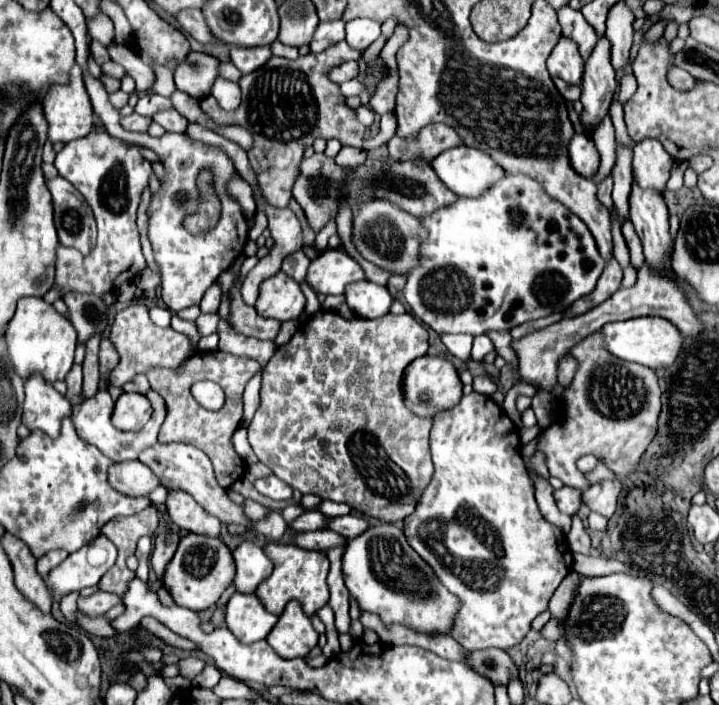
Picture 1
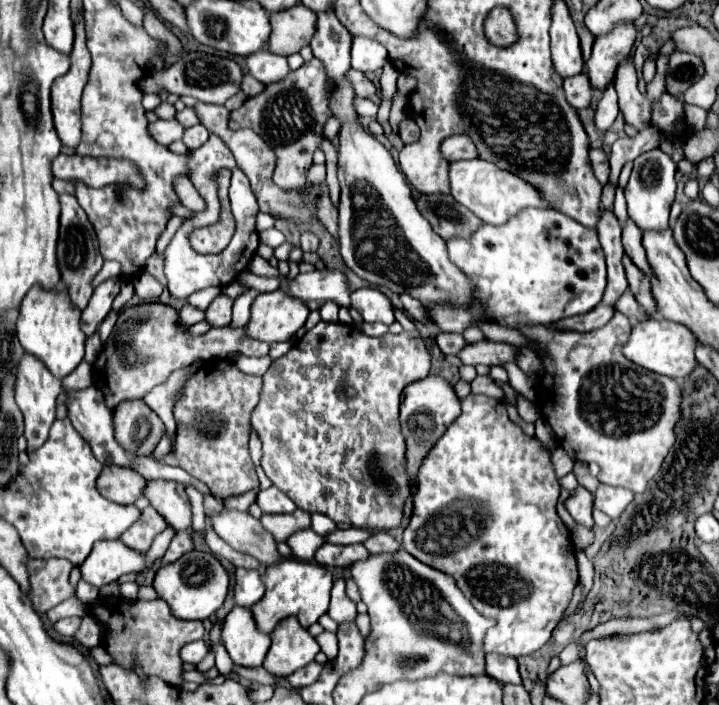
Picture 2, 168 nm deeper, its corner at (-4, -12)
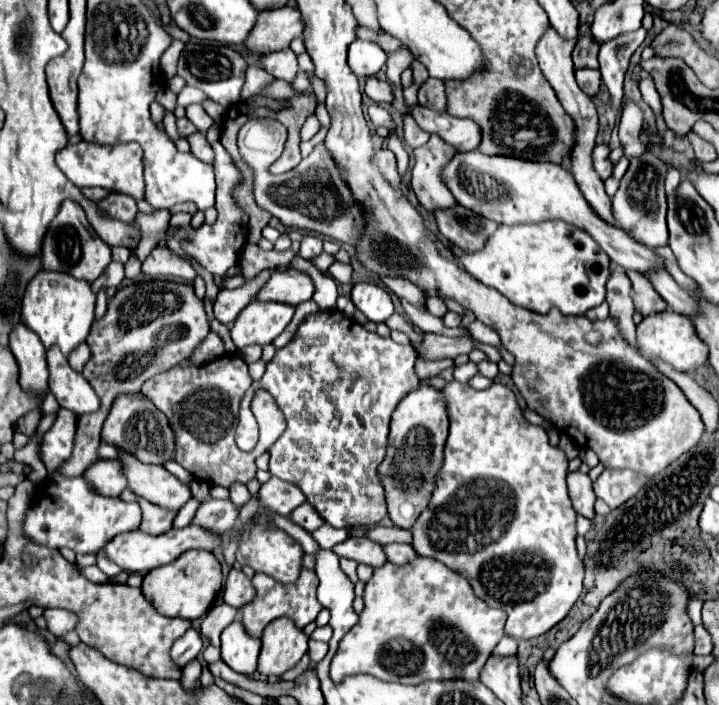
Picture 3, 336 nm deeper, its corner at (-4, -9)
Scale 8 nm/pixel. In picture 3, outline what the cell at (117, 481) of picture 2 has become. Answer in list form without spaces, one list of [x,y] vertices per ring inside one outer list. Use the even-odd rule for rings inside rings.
[[[100,459],[84,471],[84,481],[104,497],[118,497],[126,489],[126,477],[116,459]]]

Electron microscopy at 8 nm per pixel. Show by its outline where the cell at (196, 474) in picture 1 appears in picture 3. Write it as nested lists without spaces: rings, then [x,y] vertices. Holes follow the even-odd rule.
[[[252,527],[250,533],[240,541],[240,547],[236,551],[236,561],[240,565],[248,565],[254,571],[266,573],[278,583],[294,583],[298,579],[302,569],[302,557],[304,557],[304,551],[300,549],[300,543],[294,541],[288,533],[280,529],[264,531],[262,527]]]

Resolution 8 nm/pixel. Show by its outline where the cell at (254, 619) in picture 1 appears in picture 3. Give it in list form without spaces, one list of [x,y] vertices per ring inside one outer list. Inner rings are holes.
[[[240,619],[230,623],[220,635],[222,661],[242,675],[252,675],[256,671],[256,661],[260,653],[260,639],[250,637]]]

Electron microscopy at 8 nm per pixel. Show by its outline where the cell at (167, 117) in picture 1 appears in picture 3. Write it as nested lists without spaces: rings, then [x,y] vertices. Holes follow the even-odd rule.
[[[196,131],[194,135],[188,137],[188,141],[190,141],[190,145],[192,145],[192,153],[194,153],[200,161],[204,161],[204,163],[212,163],[212,161],[214,161],[214,149],[212,149],[212,145],[206,141],[206,135],[204,135],[204,133]]]

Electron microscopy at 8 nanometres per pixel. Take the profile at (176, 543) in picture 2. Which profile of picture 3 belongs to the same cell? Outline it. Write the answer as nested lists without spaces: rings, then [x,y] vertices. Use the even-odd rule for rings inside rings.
[[[206,499],[200,505],[192,523],[206,527],[214,533],[226,533],[234,527],[238,513],[240,513],[240,507],[234,505],[230,499]]]

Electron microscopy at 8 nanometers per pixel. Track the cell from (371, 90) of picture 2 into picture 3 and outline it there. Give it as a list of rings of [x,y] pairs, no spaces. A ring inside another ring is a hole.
[[[368,77],[364,91],[376,103],[392,103],[394,101],[392,85],[388,81],[380,81],[378,77]]]

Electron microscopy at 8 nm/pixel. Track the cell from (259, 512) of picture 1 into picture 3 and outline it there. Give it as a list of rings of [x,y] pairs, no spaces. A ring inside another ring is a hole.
[[[302,503],[298,509],[292,511],[292,521],[302,525],[306,531],[316,531],[318,527],[324,525],[324,519],[316,513],[316,509],[312,509],[312,505],[308,503]]]

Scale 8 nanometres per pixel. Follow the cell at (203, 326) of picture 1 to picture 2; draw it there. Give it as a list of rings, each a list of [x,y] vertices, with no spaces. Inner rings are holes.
[[[220,294],[206,310],[206,322],[212,328],[220,328],[220,326],[228,326],[232,320],[232,298]]]

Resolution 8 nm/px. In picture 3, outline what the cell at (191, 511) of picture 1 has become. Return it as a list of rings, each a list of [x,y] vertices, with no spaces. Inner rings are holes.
[[[120,453],[118,461],[122,463],[122,471],[126,475],[128,487],[138,497],[148,499],[150,503],[178,511],[192,497],[190,487],[180,483],[162,465],[140,463],[130,453]]]

